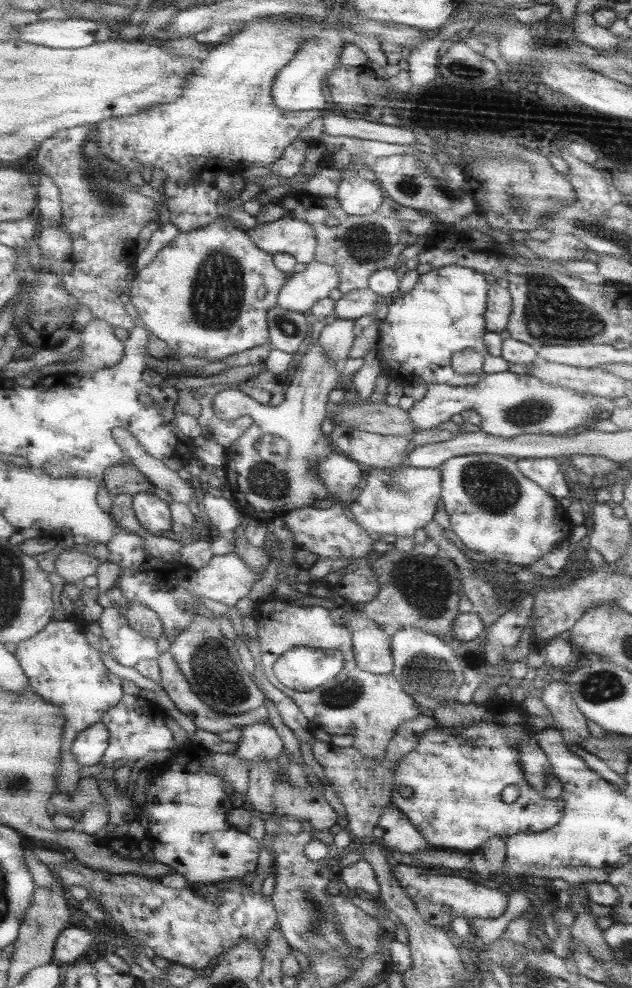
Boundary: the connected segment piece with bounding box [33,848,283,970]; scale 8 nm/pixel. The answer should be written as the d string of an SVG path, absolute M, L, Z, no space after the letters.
M41 848L33 850L61 878L63 888L85 888L89 896L105 908L111 920L123 928L125 936L141 940L167 962L179 962L193 970L207 970L211 960L241 946L243 940L255 944L257 950L263 952L265 962L265 950L271 946L271 934L283 928L279 908L275 908L275 898L265 896L263 892L253 892L251 884L243 876L217 884L189 884L179 890L145 876L97 872L79 860L67 862L63 852L55 854Z

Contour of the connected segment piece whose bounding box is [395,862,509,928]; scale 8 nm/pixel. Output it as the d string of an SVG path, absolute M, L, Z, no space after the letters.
M397 866L395 878L399 880L401 888L409 892L411 900L415 902L419 914L437 928L449 928L457 918L481 918L481 920L495 920L501 918L509 906L509 894L503 890L493 890L483 886L481 882L473 882L459 876L441 876L441 874L427 874L421 868L413 866Z

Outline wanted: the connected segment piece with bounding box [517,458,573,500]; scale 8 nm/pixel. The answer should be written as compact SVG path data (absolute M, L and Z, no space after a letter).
M541 458L541 460L519 460L519 470L523 472L523 476L527 476L531 482L543 486L551 496L555 496L557 500L571 496L571 482L565 474L565 470L561 470L557 460L549 460L549 458Z

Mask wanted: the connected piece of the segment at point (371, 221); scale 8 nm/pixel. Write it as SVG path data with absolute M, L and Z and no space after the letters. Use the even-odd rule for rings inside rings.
M303 190L295 192L295 194L287 194L279 200L271 200L269 204L283 208L287 212L285 214L287 218L311 222L311 226L317 232L317 240L319 240L315 262L323 262L323 264L337 268L337 272L341 276L339 288L343 294L369 288L371 276L375 272L391 270L397 264L401 252L405 248L409 248L411 244L415 244L419 240L419 236L427 234L431 230L431 226L435 224L433 216L405 208L401 204L395 204L393 198L389 198L389 196L385 196L385 204L373 216L351 216L351 214L343 212L337 198L311 196ZM327 216L335 216L339 220L339 224L335 228L327 228L325 226Z

